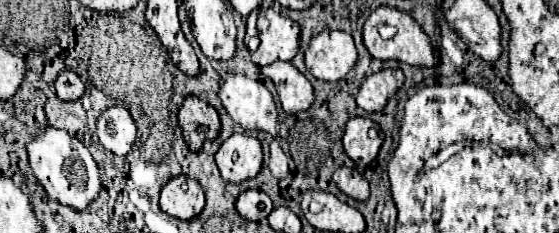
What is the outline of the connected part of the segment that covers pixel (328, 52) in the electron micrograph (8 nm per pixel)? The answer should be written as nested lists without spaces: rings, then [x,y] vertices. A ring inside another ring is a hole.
[[[322,31],[312,37],[306,49],[306,67],[316,79],[338,81],[356,63],[358,51],[350,33]]]

